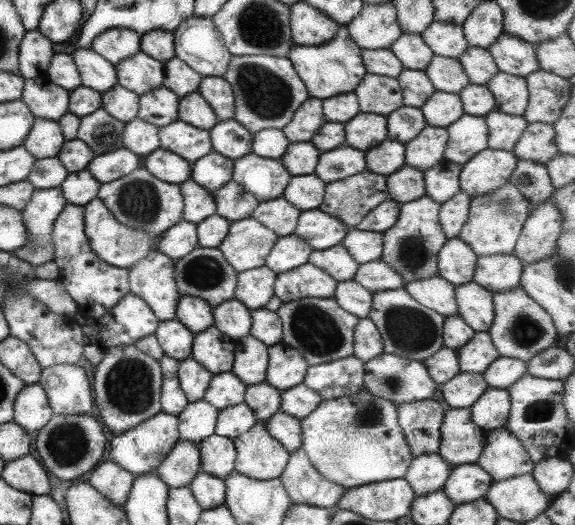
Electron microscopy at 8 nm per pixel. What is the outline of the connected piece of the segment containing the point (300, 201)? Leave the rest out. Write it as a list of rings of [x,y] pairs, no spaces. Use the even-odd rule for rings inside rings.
[[[314,173],[290,176],[281,196],[299,211],[315,209],[322,202],[325,184]]]

